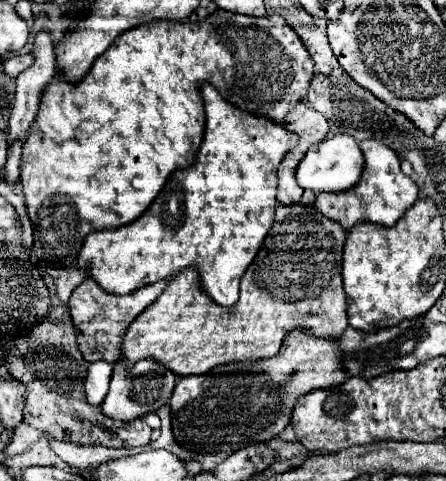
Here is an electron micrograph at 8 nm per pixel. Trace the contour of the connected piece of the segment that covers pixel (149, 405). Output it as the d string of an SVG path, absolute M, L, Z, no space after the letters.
M120 360L114 364L114 374L110 380L110 390L100 404L100 410L104 416L110 416L120 422L132 422L136 418L142 418L150 412L158 412L164 404L168 404L172 390L176 386L176 376L168 372L168 368L160 368L154 360L140 360L134 368L124 368Z

